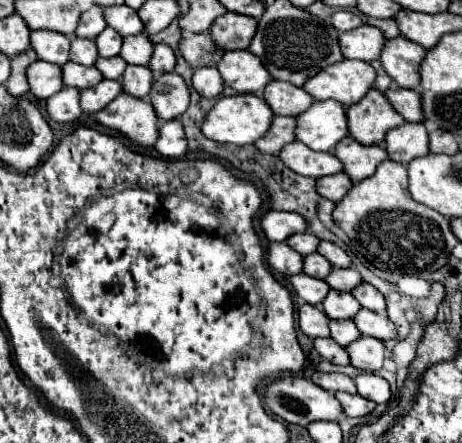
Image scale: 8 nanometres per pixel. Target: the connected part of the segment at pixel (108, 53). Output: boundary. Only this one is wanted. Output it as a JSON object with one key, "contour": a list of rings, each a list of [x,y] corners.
{"contour":[[[107,27],[101,35],[95,37],[95,43],[97,43],[99,57],[115,57],[115,55],[119,55],[119,51],[121,51],[123,37],[117,35],[117,31],[113,31],[111,27]]]}

